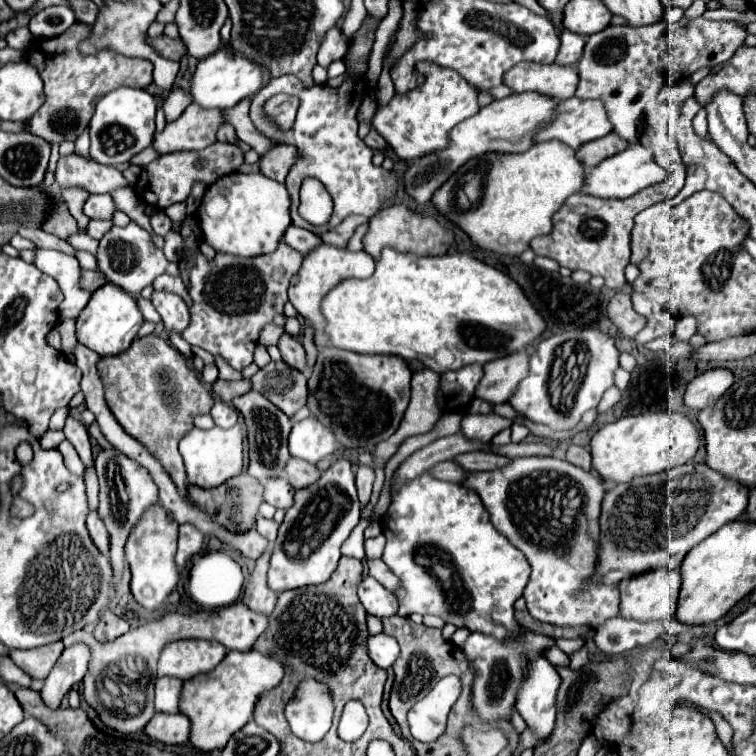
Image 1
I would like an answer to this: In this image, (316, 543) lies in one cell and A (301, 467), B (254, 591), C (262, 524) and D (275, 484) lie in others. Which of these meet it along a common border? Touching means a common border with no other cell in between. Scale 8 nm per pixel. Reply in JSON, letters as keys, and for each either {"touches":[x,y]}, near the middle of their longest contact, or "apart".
{"A":{"touches":[309,484]},"B":{"touches":[267,573]},"C":{"touches":[277,534]},"D":{"touches":[291,501]}}

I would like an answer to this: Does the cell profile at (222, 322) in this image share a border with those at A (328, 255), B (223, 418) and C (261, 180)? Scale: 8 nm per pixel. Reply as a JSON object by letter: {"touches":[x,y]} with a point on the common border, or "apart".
{"A":{"touches":[292,278]},"B":"apart","C":{"touches":[250,256]}}

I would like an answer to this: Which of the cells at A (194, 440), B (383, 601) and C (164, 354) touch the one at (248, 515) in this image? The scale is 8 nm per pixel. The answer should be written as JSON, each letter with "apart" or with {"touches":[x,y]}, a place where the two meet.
{"A":{"touches":[217,485]},"B":"apart","C":{"touches":[185,488]}}

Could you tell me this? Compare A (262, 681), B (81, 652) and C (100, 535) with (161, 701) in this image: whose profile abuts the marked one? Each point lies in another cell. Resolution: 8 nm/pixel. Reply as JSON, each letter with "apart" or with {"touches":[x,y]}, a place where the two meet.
{"A":{"touches":[180,696]},"B":"apart","C":"apart"}

